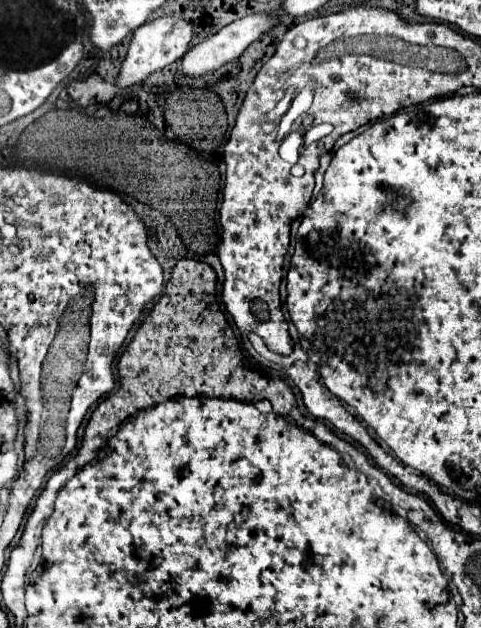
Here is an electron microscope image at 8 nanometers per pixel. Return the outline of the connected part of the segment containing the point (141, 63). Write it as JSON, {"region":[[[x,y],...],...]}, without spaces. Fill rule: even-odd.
{"region":[[[162,16],[158,20],[146,22],[142,28],[138,28],[132,36],[128,54],[122,62],[122,68],[114,80],[114,86],[118,90],[128,90],[134,84],[140,84],[142,80],[146,80],[150,74],[166,68],[168,64],[180,60],[188,48],[190,48],[190,40],[192,40],[192,22],[184,20],[184,18],[172,18],[172,16]]]}

